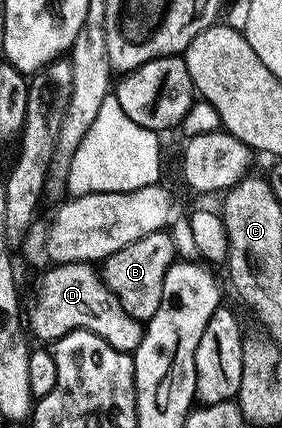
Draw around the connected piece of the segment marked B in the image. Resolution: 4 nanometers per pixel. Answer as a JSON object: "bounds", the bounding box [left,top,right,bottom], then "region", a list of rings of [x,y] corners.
{"bounds":[104,231,176,322],"region":[[[169,231],[153,232],[128,246],[124,250],[116,250],[104,261],[104,279],[108,287],[118,295],[124,310],[132,314],[132,318],[143,322],[150,320],[152,314],[162,301],[162,279],[170,265],[175,263],[176,255],[173,238]]]}

